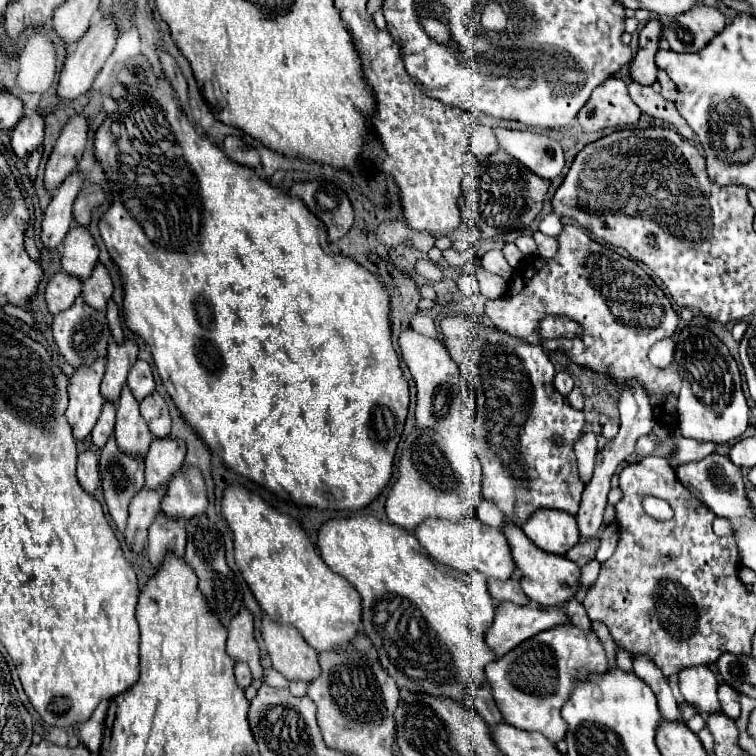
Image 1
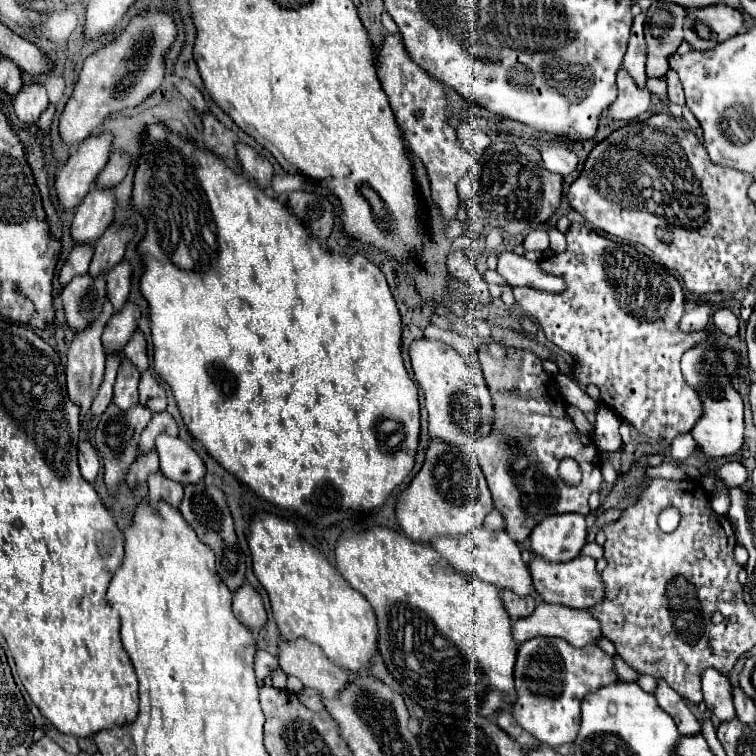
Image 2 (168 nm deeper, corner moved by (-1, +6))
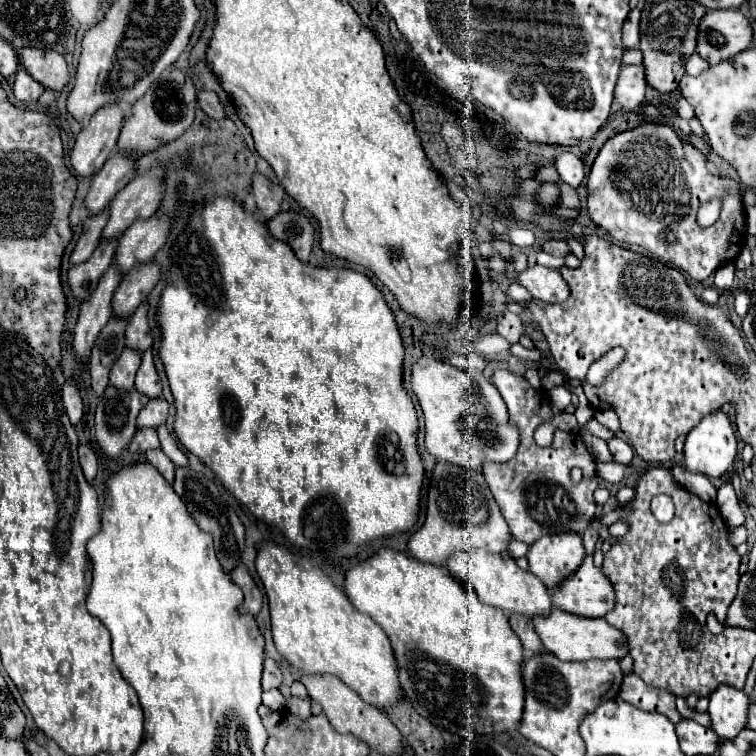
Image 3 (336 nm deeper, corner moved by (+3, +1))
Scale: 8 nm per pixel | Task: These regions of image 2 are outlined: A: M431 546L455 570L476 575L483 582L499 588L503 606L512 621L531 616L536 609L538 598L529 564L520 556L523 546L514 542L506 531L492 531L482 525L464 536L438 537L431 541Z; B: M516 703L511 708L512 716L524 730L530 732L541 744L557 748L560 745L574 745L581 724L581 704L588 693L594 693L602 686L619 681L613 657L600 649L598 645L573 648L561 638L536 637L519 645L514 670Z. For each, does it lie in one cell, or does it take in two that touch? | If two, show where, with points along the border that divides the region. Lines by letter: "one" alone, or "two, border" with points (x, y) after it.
A: two, border (501, 591), (509, 589), (518, 595), (532, 595), (536, 598)
B: one

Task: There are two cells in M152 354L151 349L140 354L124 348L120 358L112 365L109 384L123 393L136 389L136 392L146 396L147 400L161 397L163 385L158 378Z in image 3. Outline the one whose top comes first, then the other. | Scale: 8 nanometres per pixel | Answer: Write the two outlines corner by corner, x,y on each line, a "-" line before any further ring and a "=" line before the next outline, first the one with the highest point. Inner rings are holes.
124,348
120,358
112,365
109,374
109,384
118,391
130,393
135,389
135,375
140,366
142,354
132,349
=
148,349
142,354
140,366
135,375
136,392
146,396
147,400
157,399
162,396
162,382
158,378
156,367
154,366
153,352

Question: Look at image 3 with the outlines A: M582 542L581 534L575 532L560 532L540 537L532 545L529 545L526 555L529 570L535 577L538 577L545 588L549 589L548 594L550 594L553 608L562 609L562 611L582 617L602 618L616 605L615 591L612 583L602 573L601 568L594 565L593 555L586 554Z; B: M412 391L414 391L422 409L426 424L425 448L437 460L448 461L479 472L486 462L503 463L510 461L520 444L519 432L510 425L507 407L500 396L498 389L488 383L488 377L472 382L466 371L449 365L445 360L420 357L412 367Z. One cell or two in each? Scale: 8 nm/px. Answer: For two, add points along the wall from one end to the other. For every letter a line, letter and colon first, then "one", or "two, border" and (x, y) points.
A: two, border (586, 554), (582, 562), (571, 573), (549, 590)
B: one

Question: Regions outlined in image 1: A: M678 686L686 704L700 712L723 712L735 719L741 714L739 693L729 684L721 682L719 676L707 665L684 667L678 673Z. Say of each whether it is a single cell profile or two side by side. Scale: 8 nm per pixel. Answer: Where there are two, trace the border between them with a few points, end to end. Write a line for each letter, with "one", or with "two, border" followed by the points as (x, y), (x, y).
A: two, border (721, 682), (716, 687), (716, 695), (721, 710)

